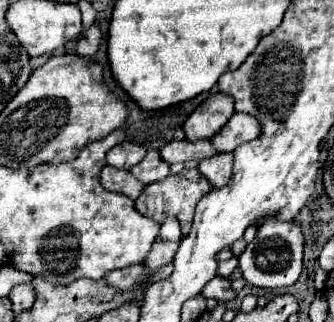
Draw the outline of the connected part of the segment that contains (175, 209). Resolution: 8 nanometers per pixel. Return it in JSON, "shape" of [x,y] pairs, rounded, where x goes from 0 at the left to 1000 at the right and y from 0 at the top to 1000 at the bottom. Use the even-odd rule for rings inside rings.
{"shape":[[[566,525],[566,531],[548,531],[542,543],[506,543],[476,568],[452,568],[452,575],[428,581],[422,606],[404,618],[404,643],[434,674],[446,674],[470,693],[488,693],[500,674],[530,674],[536,693],[542,693],[542,724],[548,724],[548,736],[560,736],[566,717],[572,717],[584,637],[602,624],[608,606],[620,606],[638,587],[644,581],[590,525]]]}

